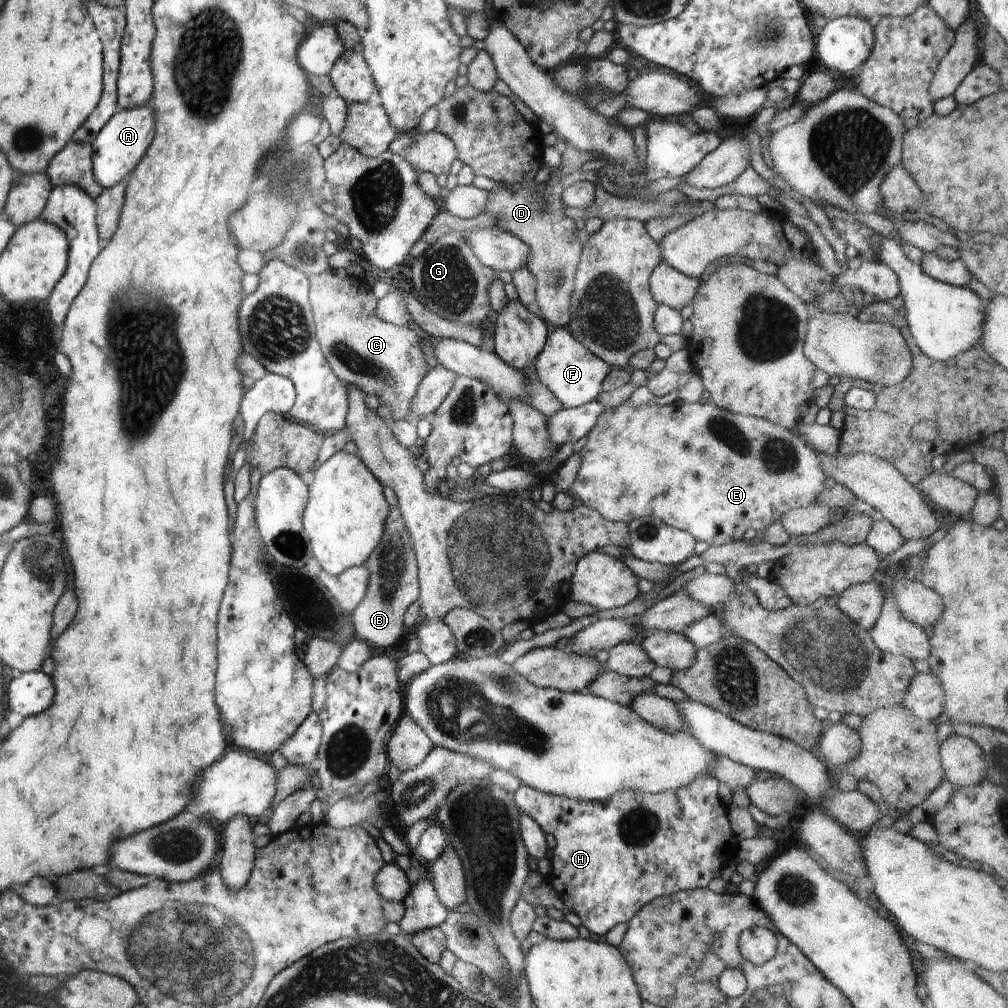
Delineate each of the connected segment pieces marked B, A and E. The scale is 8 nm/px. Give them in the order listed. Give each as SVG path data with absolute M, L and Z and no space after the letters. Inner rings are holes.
M390 508L382 541L364 566L369 571L369 584L365 598L352 612L356 638L371 648L396 649L406 632L403 622L406 610L420 597L417 557L399 508Z
M153 98L150 100L151 104L148 104L144 107L134 107L134 108L127 108L122 109L118 114L114 114L110 120L101 128L101 131L96 135L96 138L93 142L93 173L97 179L97 183L101 185L101 187L105 189L109 189L112 187L116 187L118 183L122 183L127 177L130 172L132 172L132 168L136 166L140 160L142 160L146 154L147 148L150 146L152 139L154 138L155 133L155 112L153 111L152 106Z
M676 400L667 406L640 404L632 406L628 402L617 408L608 408L598 416L598 421L592 431L588 434L588 441L582 448L582 464L572 488L568 493L572 497L579 498L584 505L598 512L608 521L619 521L630 523L632 520L652 516L662 520L670 527L688 532L695 541L703 541L709 546L718 547L735 541L743 541L745 533L753 529L758 534L766 531L768 526L779 523L782 518L796 508L805 508L815 503L824 490L828 489L828 477L821 470L818 454L810 450L810 446L796 432L785 430L772 424L768 420L729 412L718 408L711 401L699 403L686 403L684 400Z

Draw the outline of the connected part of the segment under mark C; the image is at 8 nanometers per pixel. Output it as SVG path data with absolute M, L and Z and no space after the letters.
M331 269L309 278L315 334L336 377L347 386L360 388L367 396L376 396L381 404L390 405L394 420L404 420L410 414L422 378L428 374L420 334L406 325L398 327L377 318L378 301L364 279L351 274L340 278Z

